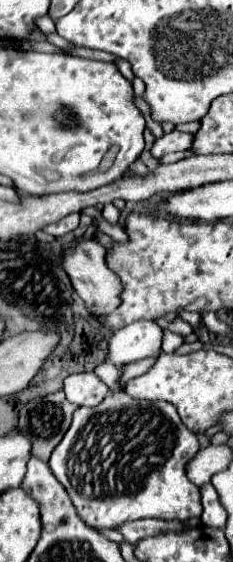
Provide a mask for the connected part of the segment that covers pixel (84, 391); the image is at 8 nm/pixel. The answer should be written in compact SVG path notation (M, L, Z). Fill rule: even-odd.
M93 372L67 376L63 390L67 400L77 406L97 406L109 392L107 384L101 382Z

